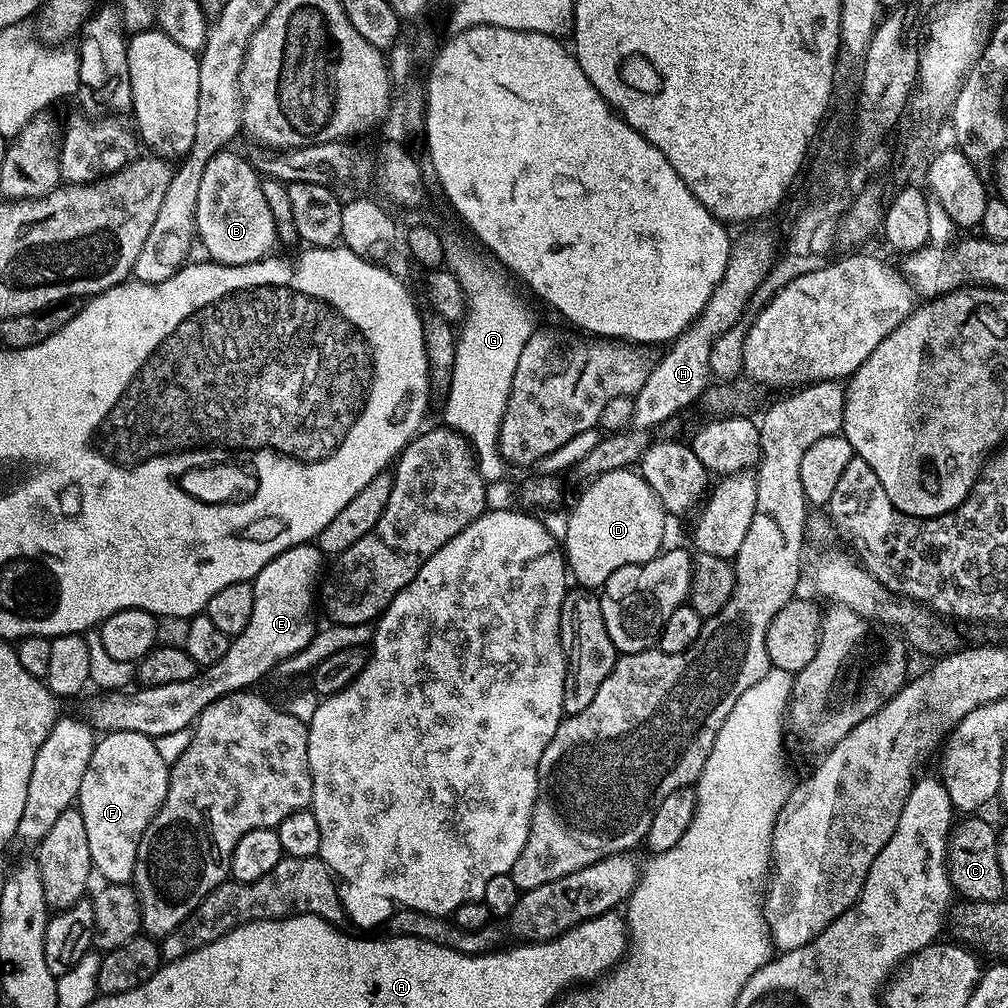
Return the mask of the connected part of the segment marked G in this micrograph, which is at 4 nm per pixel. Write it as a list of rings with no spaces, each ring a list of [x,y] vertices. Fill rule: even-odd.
[[[460,256],[450,268],[467,296],[468,312],[458,328],[443,423],[467,441],[476,471],[484,481],[502,480],[506,476],[506,461],[500,452],[500,423],[510,398],[514,369],[518,367],[518,358],[533,334],[534,325],[503,278],[482,261]]]

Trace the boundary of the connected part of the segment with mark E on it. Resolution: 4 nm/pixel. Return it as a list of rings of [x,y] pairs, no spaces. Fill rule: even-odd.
[[[315,543],[299,544],[282,554],[278,554],[257,574],[256,579],[251,581],[254,590],[254,614],[250,614],[250,622],[246,630],[242,630],[240,636],[231,637],[230,650],[214,666],[203,669],[202,674],[190,678],[186,682],[170,682],[170,686],[154,686],[153,688],[141,687],[132,697],[128,694],[112,694],[102,698],[92,708],[91,723],[101,733],[114,731],[137,731],[153,738],[162,734],[174,734],[174,730],[183,728],[191,729],[196,719],[218,698],[222,698],[231,692],[243,692],[256,686],[256,683],[264,675],[275,673],[276,668],[283,660],[298,654],[310,642],[310,638],[318,630],[318,624],[312,621],[312,603],[318,600],[318,585],[321,583],[320,567],[326,563],[326,557]],[[108,708],[116,708],[116,724],[108,724]]]

